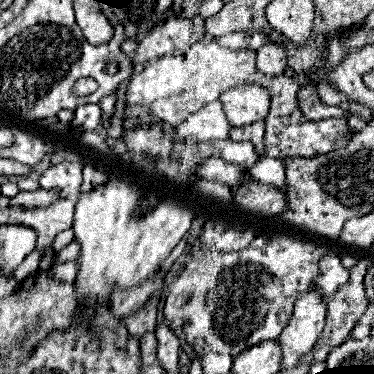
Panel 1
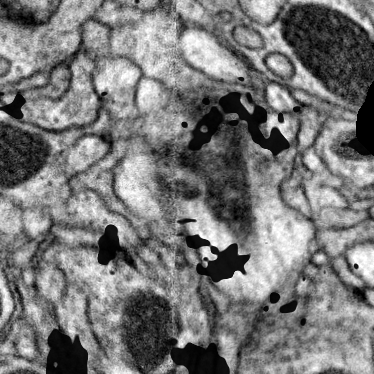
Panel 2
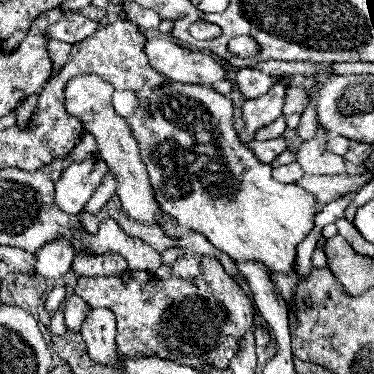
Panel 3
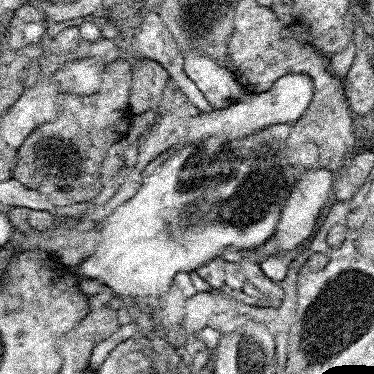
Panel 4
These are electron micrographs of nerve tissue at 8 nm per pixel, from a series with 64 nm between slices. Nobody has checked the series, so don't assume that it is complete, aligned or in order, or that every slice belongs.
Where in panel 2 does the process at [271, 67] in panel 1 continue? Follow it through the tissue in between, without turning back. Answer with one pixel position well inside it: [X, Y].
[95, 36]

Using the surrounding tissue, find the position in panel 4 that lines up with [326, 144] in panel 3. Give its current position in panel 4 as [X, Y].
[212, 321]

